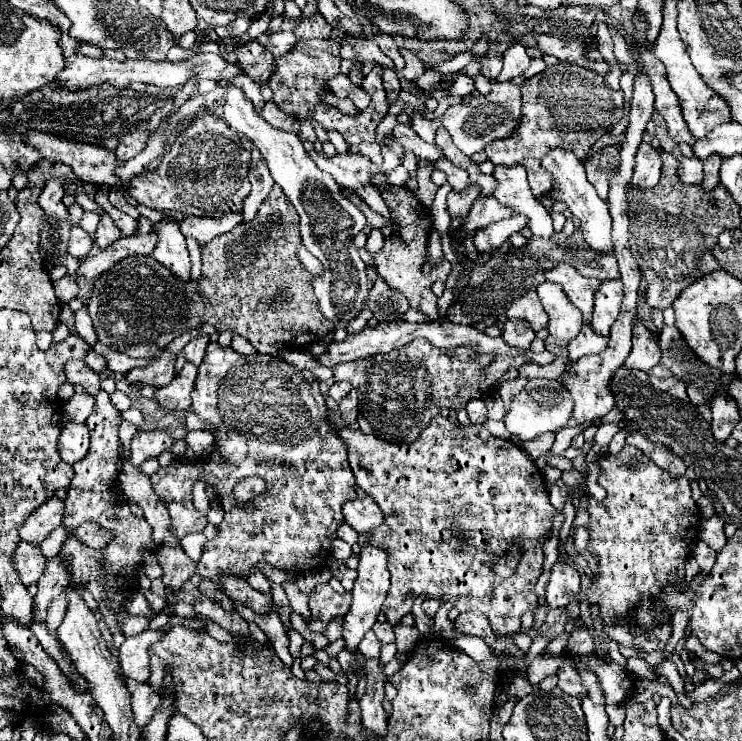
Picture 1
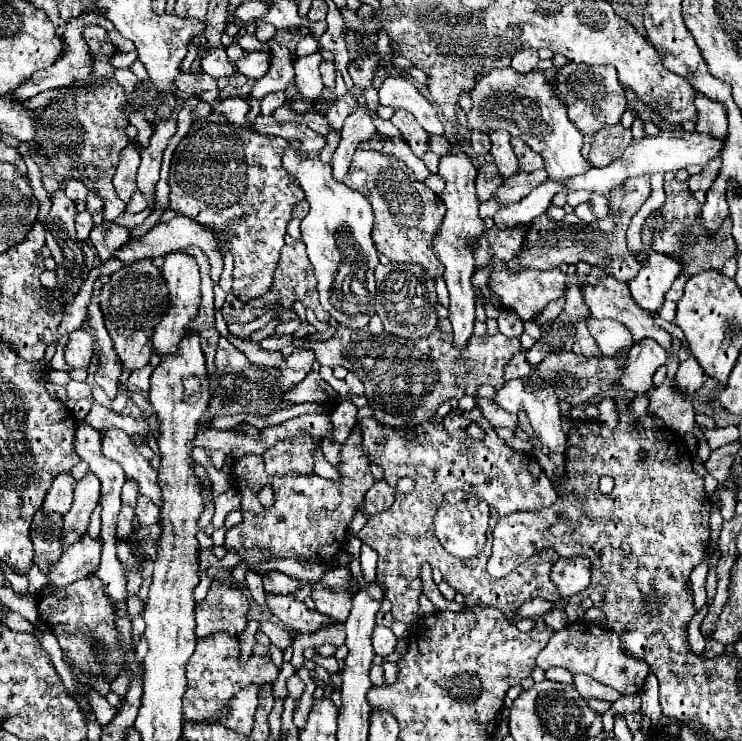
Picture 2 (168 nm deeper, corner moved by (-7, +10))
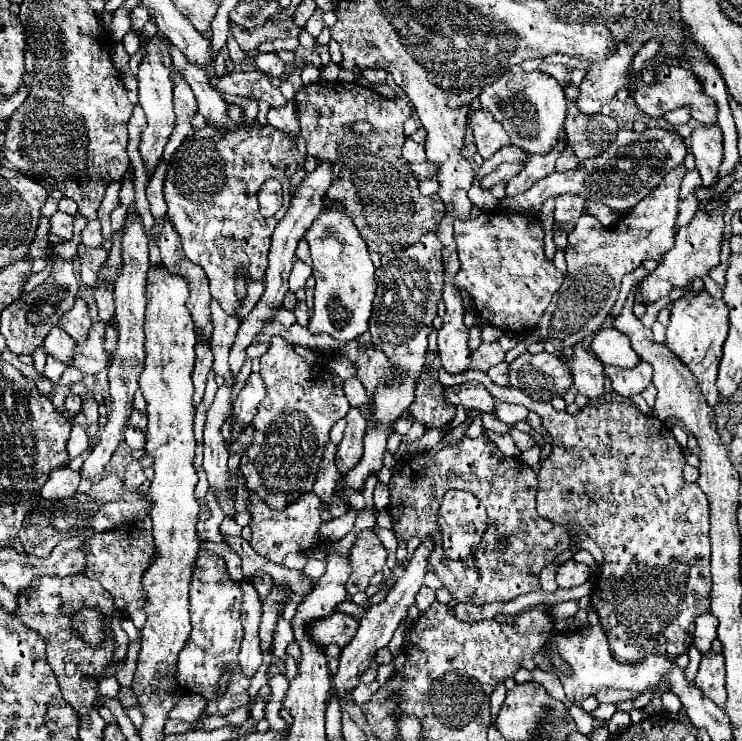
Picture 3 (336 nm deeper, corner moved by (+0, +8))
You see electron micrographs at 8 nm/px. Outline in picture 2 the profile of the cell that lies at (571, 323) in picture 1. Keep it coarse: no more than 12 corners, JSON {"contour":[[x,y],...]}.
{"contour":[[585,321],[577,323],[573,353],[603,359]]}

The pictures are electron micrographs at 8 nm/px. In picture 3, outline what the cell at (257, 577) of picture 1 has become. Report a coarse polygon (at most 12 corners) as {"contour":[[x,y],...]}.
{"contour":[[270,575],[254,577],[254,589],[268,597],[274,583]]}

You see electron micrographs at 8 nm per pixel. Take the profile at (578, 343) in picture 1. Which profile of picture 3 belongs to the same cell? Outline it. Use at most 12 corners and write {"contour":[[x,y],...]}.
{"contour":[[600,329],[590,351],[604,365],[630,369],[640,357],[624,333]]}

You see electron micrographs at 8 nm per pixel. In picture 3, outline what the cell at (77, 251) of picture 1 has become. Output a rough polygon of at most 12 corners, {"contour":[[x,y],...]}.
{"contour":[[66,213],[50,217],[50,231],[60,239],[72,239],[74,217]]}

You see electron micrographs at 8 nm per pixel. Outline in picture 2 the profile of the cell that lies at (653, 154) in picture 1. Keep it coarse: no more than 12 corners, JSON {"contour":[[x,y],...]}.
{"contour":[[649,177],[607,195],[609,215],[585,223],[533,219],[525,251],[507,267],[599,265],[631,281],[641,263],[625,245]]}

